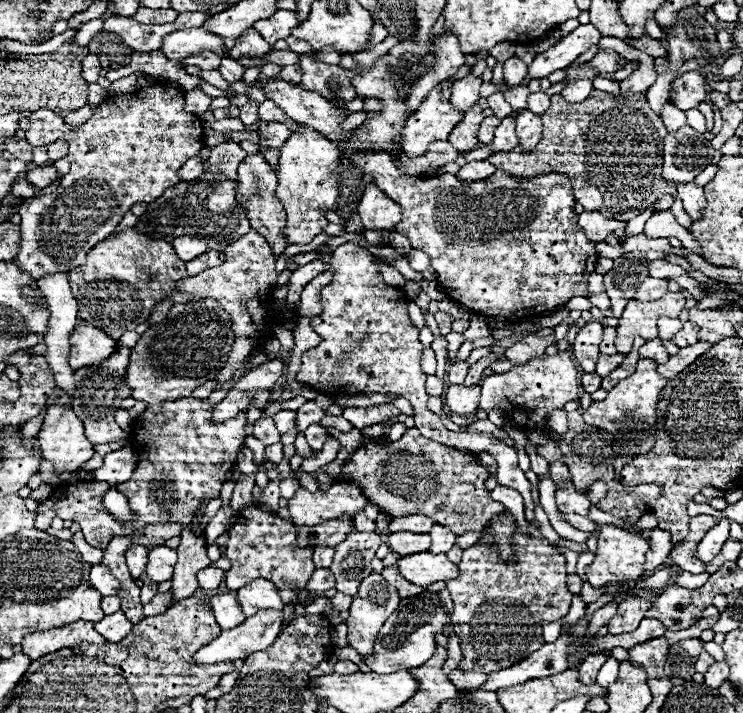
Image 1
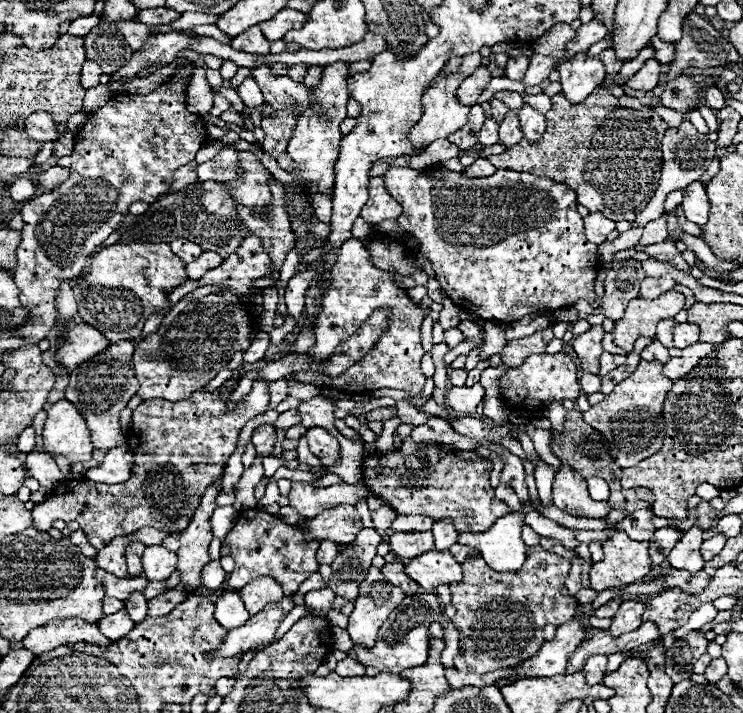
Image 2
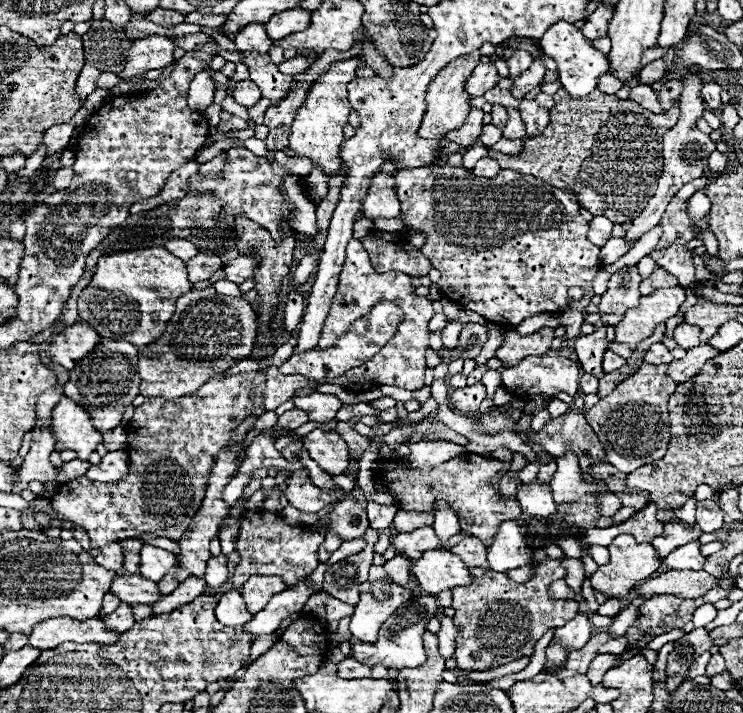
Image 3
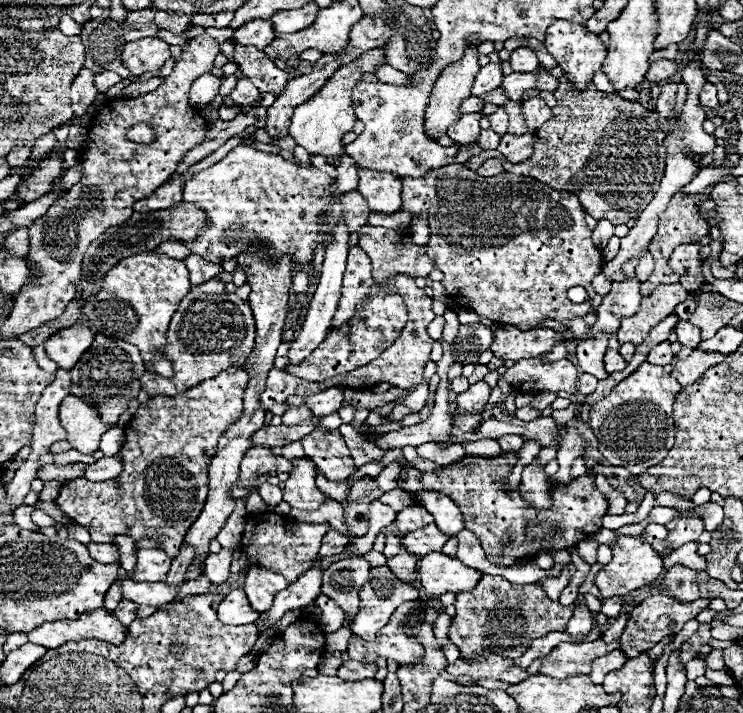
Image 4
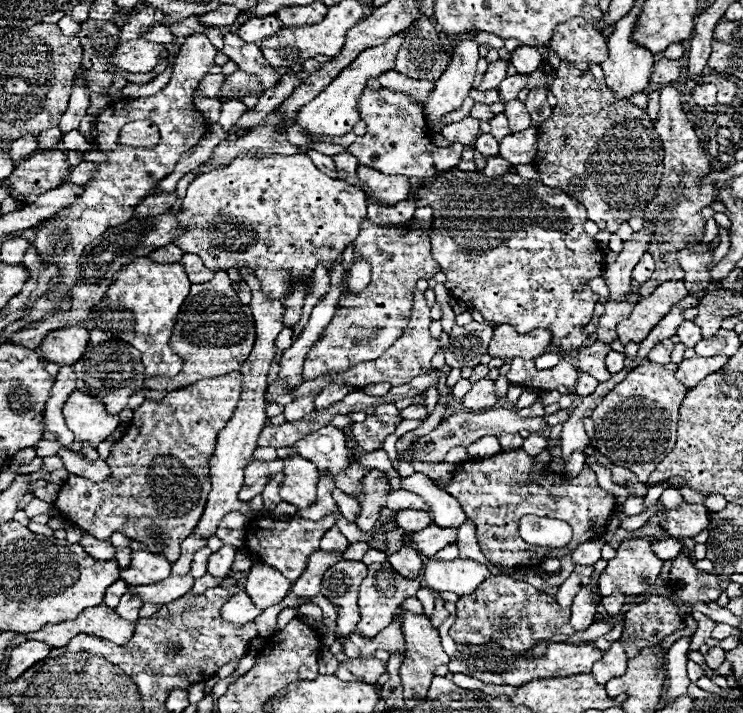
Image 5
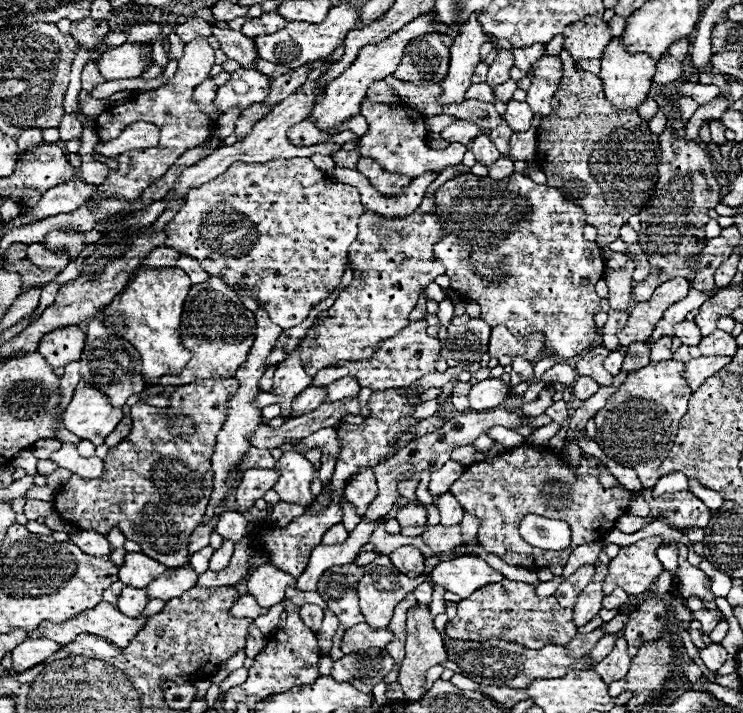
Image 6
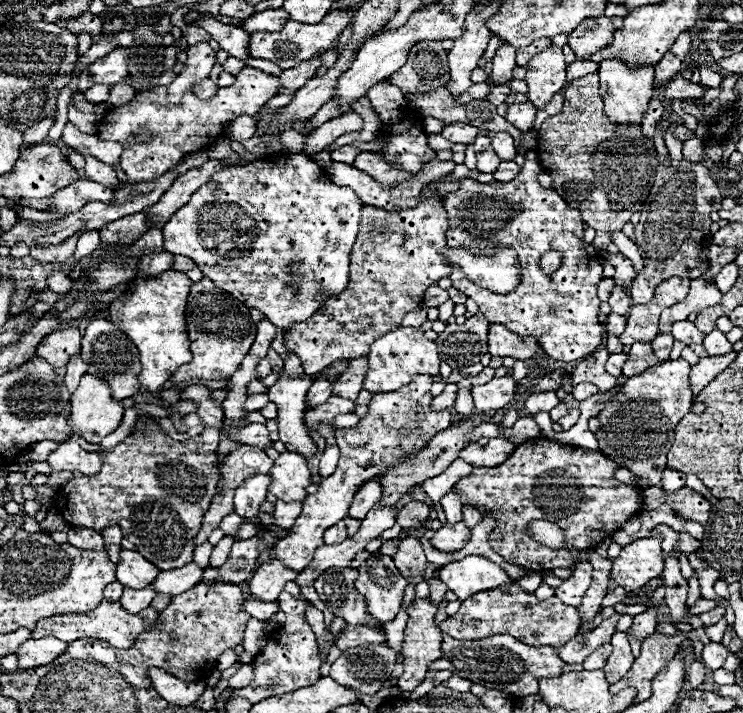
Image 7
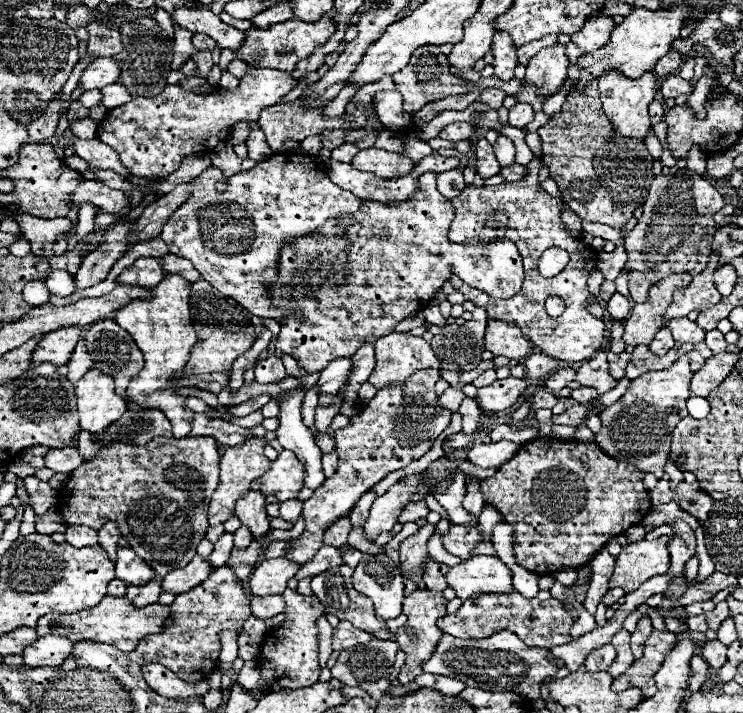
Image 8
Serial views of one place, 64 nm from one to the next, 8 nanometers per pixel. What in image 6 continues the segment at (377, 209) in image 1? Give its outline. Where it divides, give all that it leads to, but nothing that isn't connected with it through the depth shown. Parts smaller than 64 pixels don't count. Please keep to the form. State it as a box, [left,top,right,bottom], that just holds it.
[356,158,412,196]

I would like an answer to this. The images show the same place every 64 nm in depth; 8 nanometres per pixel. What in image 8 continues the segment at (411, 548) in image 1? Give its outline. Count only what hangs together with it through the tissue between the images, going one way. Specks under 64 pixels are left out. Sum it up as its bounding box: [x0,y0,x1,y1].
[442,524,482,560]

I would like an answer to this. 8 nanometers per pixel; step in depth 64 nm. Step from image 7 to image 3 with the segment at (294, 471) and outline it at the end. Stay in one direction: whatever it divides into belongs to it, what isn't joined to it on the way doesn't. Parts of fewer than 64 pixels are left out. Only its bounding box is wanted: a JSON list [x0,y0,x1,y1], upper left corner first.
[284,468,346,512]

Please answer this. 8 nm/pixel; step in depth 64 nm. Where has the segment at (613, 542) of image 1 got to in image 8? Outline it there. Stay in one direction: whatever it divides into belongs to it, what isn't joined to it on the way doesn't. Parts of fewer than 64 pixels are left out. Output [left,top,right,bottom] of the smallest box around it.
[610,536,670,594]

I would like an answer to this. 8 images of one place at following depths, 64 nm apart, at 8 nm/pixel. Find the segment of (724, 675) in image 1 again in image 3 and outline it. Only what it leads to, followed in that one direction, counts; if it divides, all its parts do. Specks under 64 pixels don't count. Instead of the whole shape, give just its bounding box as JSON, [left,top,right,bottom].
[706,654,726,676]

